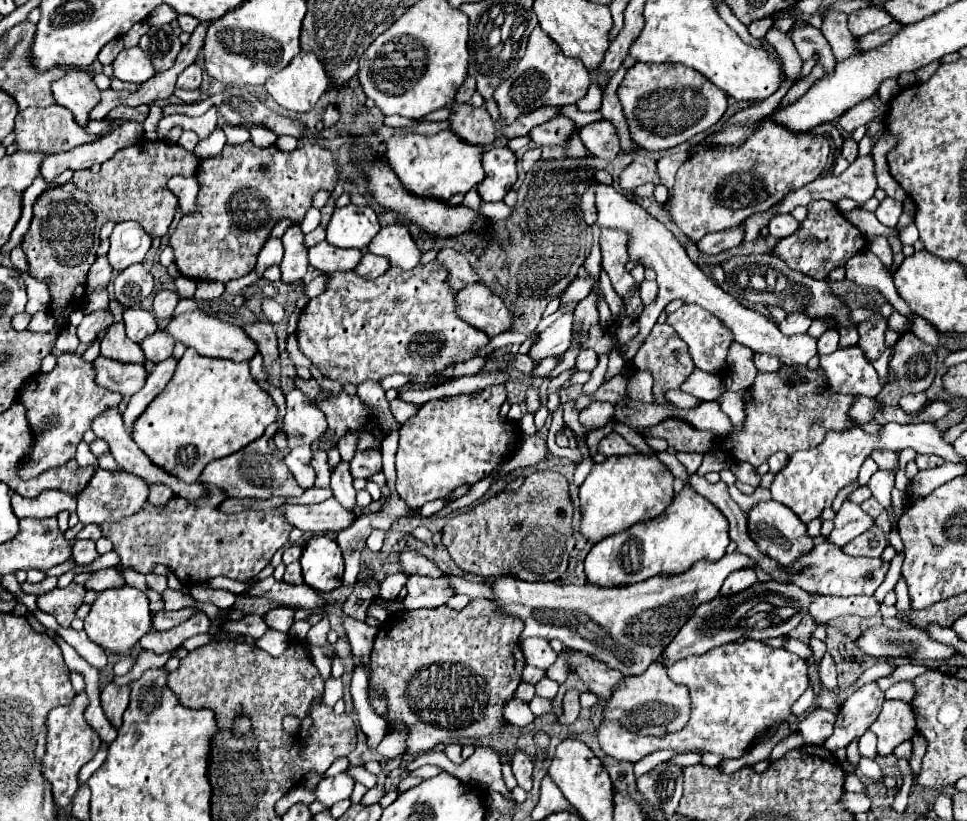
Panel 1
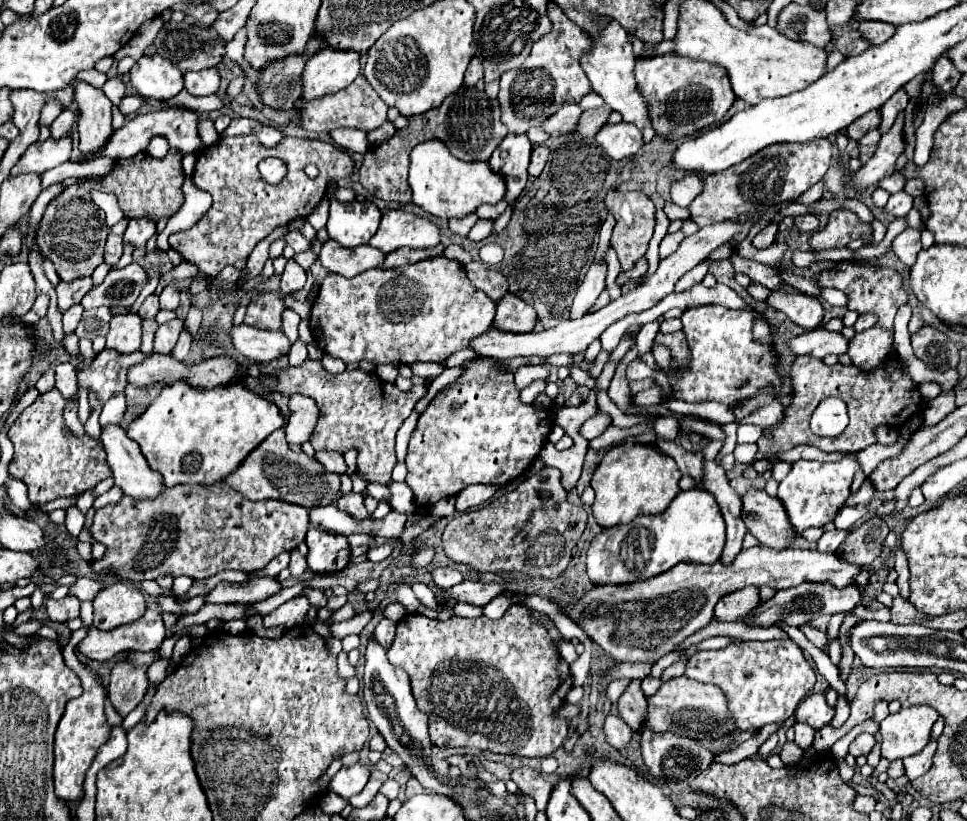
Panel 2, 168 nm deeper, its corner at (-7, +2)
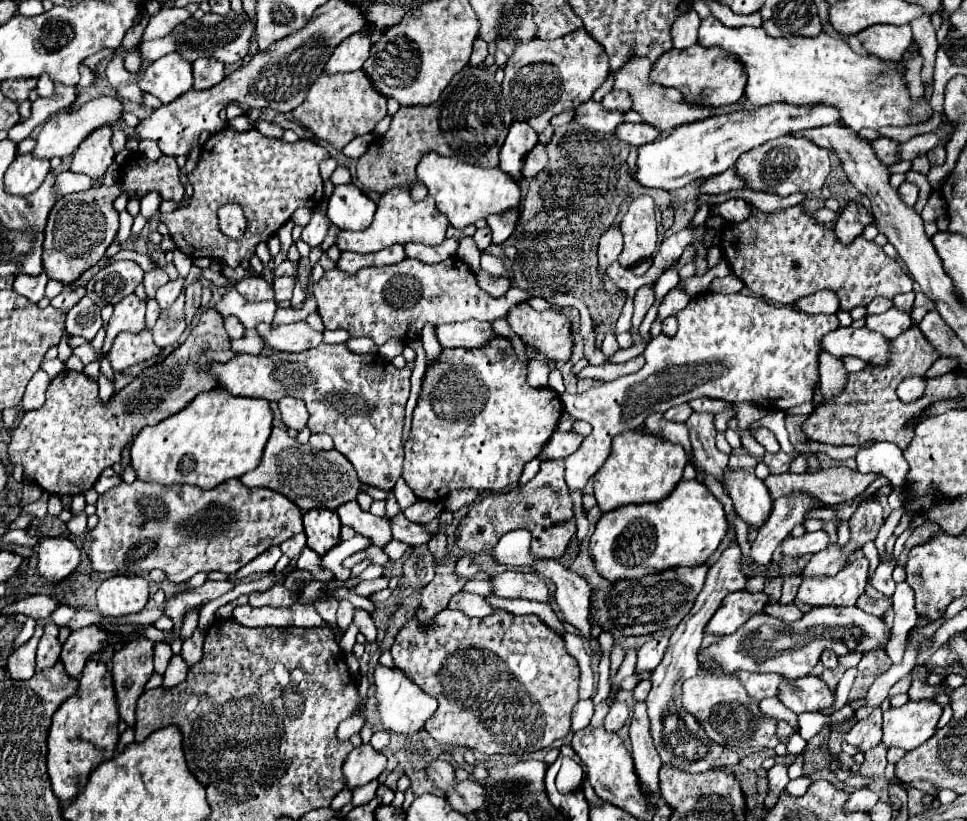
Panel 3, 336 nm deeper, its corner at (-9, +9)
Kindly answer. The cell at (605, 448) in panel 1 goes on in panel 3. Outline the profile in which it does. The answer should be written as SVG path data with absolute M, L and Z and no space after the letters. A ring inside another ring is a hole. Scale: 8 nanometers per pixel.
M453 490L445 498L445 508L451 510L451 512L455 512L455 510L459 510L463 506L473 504L477 498L479 498L479 492L477 490Z

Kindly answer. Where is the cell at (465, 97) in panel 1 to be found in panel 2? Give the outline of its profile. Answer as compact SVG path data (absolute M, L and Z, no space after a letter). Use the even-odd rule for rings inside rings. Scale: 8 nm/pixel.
M473 57L471 63L469 63L469 67L467 67L467 73L465 73L465 83L471 87L479 79L483 79L483 65L481 65L481 61L477 57Z

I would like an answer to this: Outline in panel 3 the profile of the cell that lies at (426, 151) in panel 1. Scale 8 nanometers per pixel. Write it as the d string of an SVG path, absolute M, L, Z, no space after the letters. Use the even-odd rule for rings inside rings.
M429 152L421 158L417 166L417 180L427 186L427 196L435 200L437 208L449 218L455 228L465 228L469 224L475 224L479 218L487 218L489 214L519 206L521 202L517 182L505 172L501 172L499 166L469 166L465 162L459 162L457 158L437 156L437 152Z

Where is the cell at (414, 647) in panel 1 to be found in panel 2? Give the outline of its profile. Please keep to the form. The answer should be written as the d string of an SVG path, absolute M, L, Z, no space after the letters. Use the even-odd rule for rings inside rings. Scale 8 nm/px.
M513 605L499 621L487 619L485 615L479 617L479 619L451 617L449 621L437 621L437 619L429 619L429 617L423 617L423 615L405 615L397 623L397 637L395 637L395 643L389 649L387 657L389 657L391 665L403 667L409 673L413 695L415 695L419 707L429 713L429 735L431 735L431 743L437 745L437 747L477 747L481 751L503 753L503 755L547 757L555 749L559 749L563 745L563 741L567 739L569 723L567 723L567 719L557 719L557 711L561 709L561 705L565 703L565 697L567 697L569 689L573 687L569 663L563 661L563 657L559 655L557 649L553 649L553 639L549 637L547 627L541 625L541 623L537 623L537 621L533 621L531 613L525 607L521 607L521 605Z

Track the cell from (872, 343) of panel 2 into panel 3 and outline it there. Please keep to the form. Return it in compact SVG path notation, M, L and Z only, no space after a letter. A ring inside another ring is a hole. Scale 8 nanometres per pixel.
M891 308L877 316L867 316L867 328L873 332L881 332L887 340L897 338L901 332L905 332L911 326L909 312L901 312L897 308Z

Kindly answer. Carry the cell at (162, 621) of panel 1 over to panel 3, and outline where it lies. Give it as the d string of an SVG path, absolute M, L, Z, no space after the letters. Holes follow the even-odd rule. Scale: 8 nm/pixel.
M95 624L71 632L69 638L63 644L63 650L61 650L61 660L65 664L67 674L77 678L81 674L81 668L85 666L85 662L95 652L101 652L103 648L107 648L109 640L113 636L119 636L119 644L129 644L133 640L139 640L143 634L141 632L117 634L117 632L109 632L109 630L105 630L101 626L95 626Z

